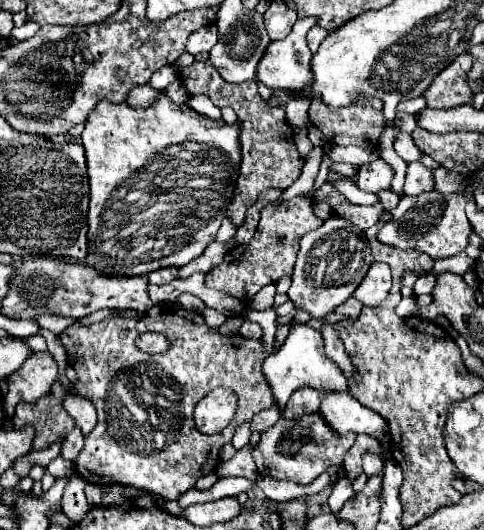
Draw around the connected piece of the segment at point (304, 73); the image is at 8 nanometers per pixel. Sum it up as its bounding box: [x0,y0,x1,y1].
[256,17,318,91]

